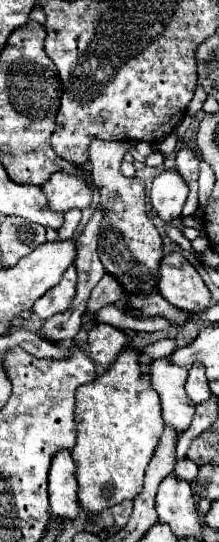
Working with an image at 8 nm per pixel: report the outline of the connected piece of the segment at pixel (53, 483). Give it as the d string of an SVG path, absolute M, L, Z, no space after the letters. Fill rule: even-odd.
M62 451L54 455L50 477L48 477L48 495L52 513L60 519L74 521L80 513L78 503L78 481L76 481L76 465L70 457L70 451Z

